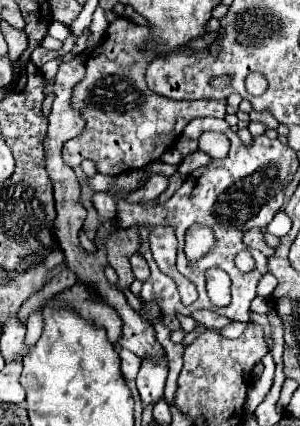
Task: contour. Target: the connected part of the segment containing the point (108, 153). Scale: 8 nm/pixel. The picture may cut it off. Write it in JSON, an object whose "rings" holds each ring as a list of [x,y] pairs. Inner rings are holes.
{"rings":[[[116,18],[108,26],[106,36],[100,42],[100,46],[86,60],[86,76],[74,86],[74,92],[72,92],[72,108],[80,112],[86,126],[80,136],[76,136],[64,144],[62,156],[68,166],[72,166],[72,168],[80,166],[80,162],[84,158],[88,158],[96,164],[96,170],[100,174],[110,174],[110,176],[118,176],[118,174],[122,174],[126,170],[134,170],[134,168],[144,168],[144,166],[160,160],[160,156],[176,144],[176,140],[180,138],[182,130],[186,128],[186,124],[190,120],[204,118],[204,116],[224,118],[226,100],[182,100],[182,102],[178,102],[178,100],[166,100],[164,96],[150,92],[144,82],[144,74],[146,74],[146,66],[154,58],[154,52],[138,50],[140,46],[146,44],[144,40],[148,40],[146,26],[138,26],[126,18]]]}

